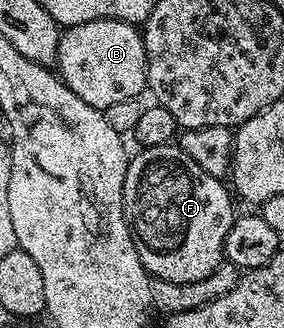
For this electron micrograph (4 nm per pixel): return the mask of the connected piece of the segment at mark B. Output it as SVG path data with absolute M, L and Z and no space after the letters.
M112 18L66 27L59 36L57 74L85 104L98 110L130 98L138 99L147 90L147 57L140 27Z

